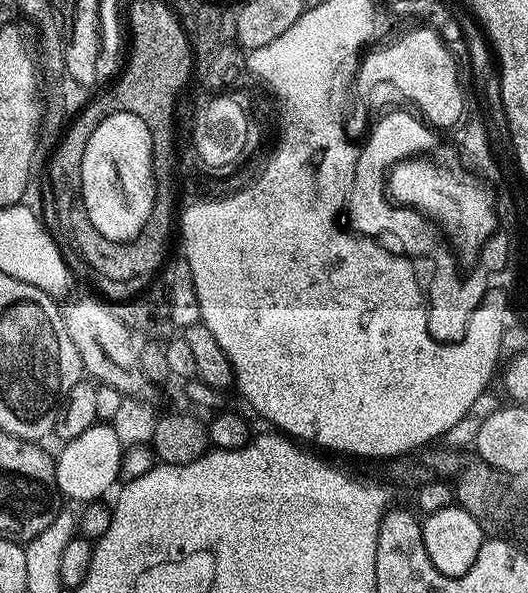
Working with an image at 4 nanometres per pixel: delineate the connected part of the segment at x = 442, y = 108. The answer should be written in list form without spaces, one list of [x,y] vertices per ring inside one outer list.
[[[429,27],[405,34],[397,41],[371,52],[360,60],[355,79],[358,94],[373,90],[378,83],[392,83],[407,99],[421,105],[420,114],[436,130],[457,127],[462,117],[462,91],[457,83],[458,63],[440,34]]]

